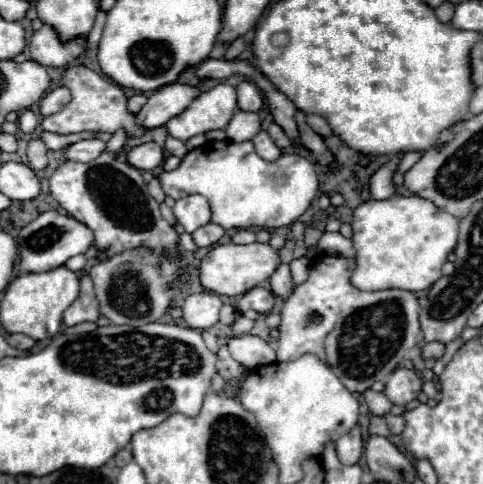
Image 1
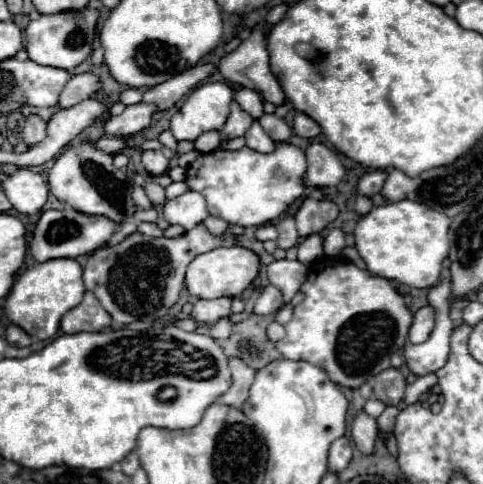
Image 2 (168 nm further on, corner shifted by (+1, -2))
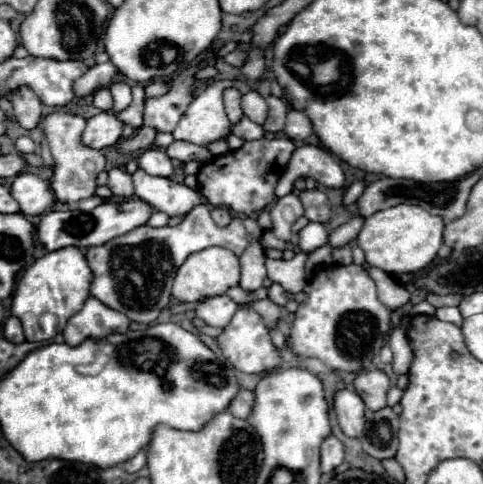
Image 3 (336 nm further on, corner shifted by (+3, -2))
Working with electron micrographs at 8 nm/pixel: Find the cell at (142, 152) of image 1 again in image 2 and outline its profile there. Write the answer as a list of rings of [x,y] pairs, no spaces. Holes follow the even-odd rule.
[[[145,150],[141,162],[151,176],[161,176],[169,170],[169,160],[163,156],[161,150]]]

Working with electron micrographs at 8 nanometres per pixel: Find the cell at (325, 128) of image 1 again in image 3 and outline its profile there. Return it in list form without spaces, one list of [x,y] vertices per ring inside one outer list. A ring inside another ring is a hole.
[[[289,110],[285,134],[287,134],[287,138],[291,138],[295,142],[303,142],[305,138],[309,138],[313,134],[313,124],[309,122],[309,118],[303,112]]]

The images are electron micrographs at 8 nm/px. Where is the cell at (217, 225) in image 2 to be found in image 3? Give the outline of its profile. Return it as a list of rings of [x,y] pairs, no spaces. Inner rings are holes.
[[[213,208],[211,218],[213,218],[213,222],[217,226],[227,226],[233,220],[233,216],[231,216],[231,212],[227,208]]]

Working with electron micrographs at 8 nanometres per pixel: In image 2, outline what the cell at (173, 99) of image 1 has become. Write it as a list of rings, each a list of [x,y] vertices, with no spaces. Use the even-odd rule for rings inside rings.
[[[135,104],[135,106],[127,106],[123,110],[123,114],[119,116],[109,116],[103,122],[103,130],[107,136],[129,136],[129,134],[137,134],[143,128],[147,128],[151,124],[151,116],[155,112],[155,106],[151,104]]]

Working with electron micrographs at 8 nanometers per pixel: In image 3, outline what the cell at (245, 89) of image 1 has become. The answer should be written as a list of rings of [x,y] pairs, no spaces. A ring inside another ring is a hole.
[[[247,92],[241,96],[241,108],[247,118],[257,124],[263,124],[267,118],[267,102],[257,92]]]

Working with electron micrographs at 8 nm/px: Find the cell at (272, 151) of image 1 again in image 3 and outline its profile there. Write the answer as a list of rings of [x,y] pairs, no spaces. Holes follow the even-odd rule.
[[[243,116],[241,122],[233,128],[233,134],[239,136],[241,140],[259,140],[259,138],[263,138],[265,132],[263,132],[263,128],[259,124],[255,124],[247,116]]]

